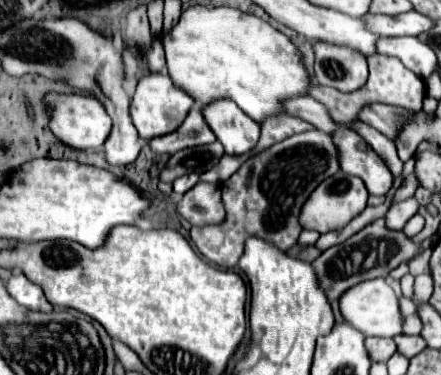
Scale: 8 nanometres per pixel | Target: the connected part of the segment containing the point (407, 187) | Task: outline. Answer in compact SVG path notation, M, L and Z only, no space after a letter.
M410 173L404 181L402 181L402 185L398 187L398 191L396 191L396 195L394 195L394 201L400 201L400 199L408 199L408 197L412 197L414 193L416 193L416 189L418 189L418 177L416 177L416 173Z

